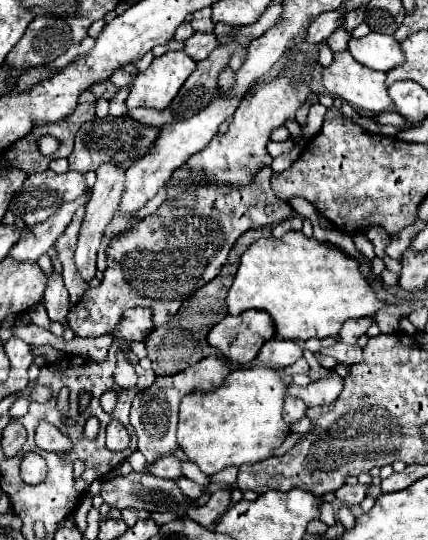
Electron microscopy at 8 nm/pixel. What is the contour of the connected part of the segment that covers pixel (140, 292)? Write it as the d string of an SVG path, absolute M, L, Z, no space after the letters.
M263 167L249 185L237 191L203 187L193 207L177 207L171 201L163 203L155 215L145 217L131 233L111 243L101 285L85 291L75 311L67 315L67 326L79 337L101 337L111 333L123 319L123 311L131 307L151 309L153 327L165 325L177 313L183 299L219 275L239 235L247 229L261 227L259 219L279 223L291 215L291 207L275 197L271 175L271 167Z

